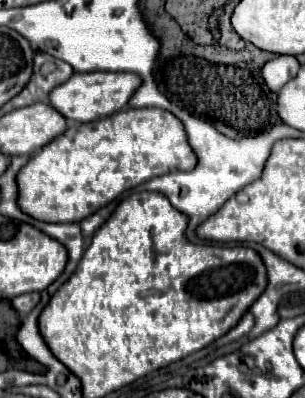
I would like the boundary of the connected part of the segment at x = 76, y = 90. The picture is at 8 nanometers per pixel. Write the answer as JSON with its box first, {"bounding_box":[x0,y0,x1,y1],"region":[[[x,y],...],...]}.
{"bounding_box":[50,73,142,123],"region":[[[74,73],[66,83],[58,85],[50,93],[50,103],[66,119],[88,123],[124,109],[132,95],[138,91],[140,83],[142,79],[136,73]]]}

